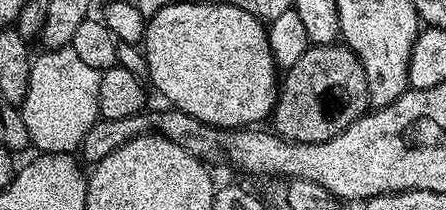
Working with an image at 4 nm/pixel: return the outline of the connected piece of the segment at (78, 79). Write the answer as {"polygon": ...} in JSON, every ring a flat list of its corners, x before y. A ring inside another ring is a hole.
{"polygon":[[72,46,45,50,31,66,27,98,20,104,21,117,27,122,29,142,38,153,76,153,91,126,99,119,99,82,101,73,85,65]]}

